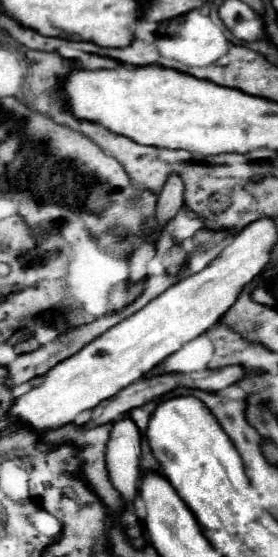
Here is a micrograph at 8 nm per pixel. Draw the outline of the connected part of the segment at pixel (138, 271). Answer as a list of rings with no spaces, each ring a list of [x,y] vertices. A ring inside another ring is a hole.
[[[144,242],[140,244],[134,252],[132,252],[132,258],[128,260],[128,266],[130,266],[130,282],[138,282],[146,276],[146,264],[148,260],[152,260],[156,254],[154,250],[154,242]]]

